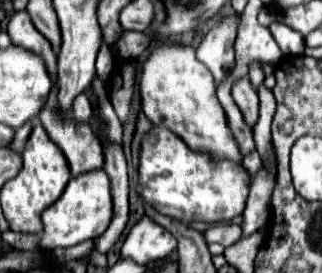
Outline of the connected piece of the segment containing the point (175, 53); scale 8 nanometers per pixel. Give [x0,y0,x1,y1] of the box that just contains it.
[139,45,243,165]

